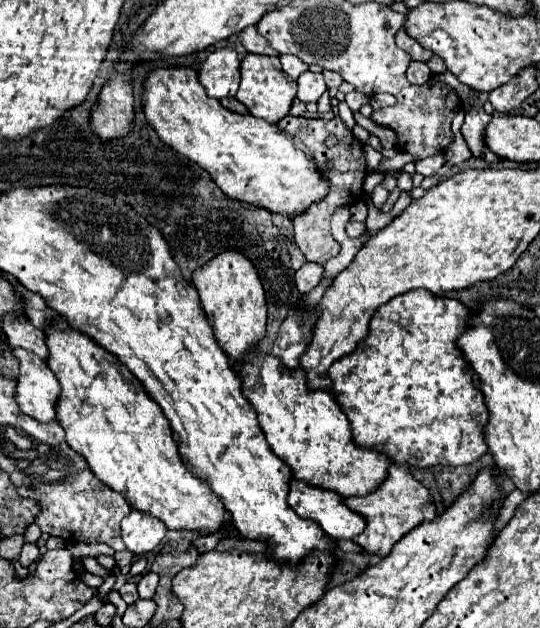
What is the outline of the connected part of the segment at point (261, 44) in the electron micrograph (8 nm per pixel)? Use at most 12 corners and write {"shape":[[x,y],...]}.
{"shape":[[254,26],[240,32],[244,48],[252,54],[280,56]]}

